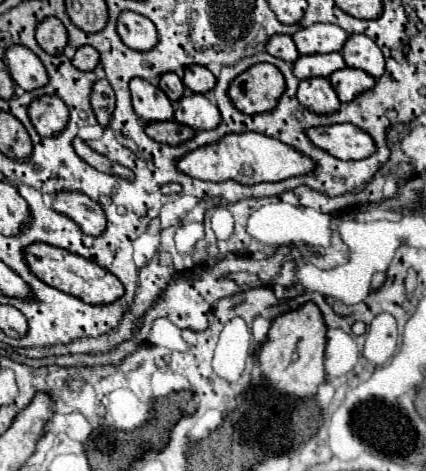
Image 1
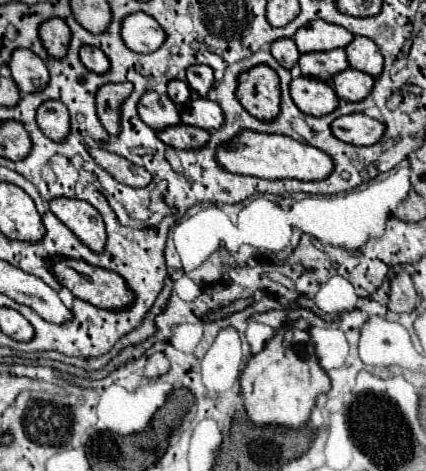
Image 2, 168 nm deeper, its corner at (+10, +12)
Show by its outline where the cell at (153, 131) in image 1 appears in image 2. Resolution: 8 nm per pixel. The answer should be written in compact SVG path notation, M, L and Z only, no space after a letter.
M174 124L172 128L164 128L164 132L156 132L156 136L168 146L184 150L198 148L208 142L208 132L202 128L192 128L188 124Z

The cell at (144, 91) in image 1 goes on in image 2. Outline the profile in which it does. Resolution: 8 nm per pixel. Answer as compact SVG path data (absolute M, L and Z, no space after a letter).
M154 90L144 92L144 96L138 100L138 114L140 120L154 130L174 126L180 122L180 114L174 102L166 94L158 94Z

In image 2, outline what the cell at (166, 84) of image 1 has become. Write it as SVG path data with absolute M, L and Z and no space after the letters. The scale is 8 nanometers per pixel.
M170 80L168 82L168 96L174 104L186 104L190 100L190 88L182 80Z

